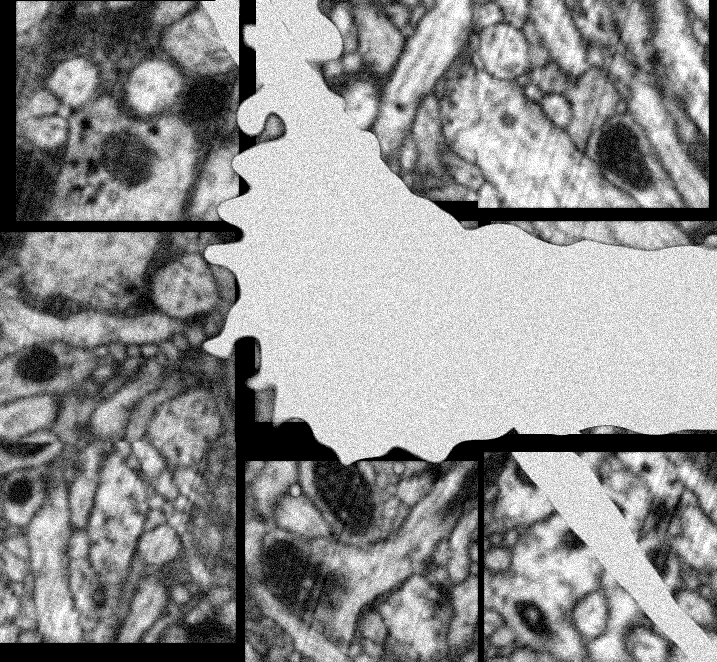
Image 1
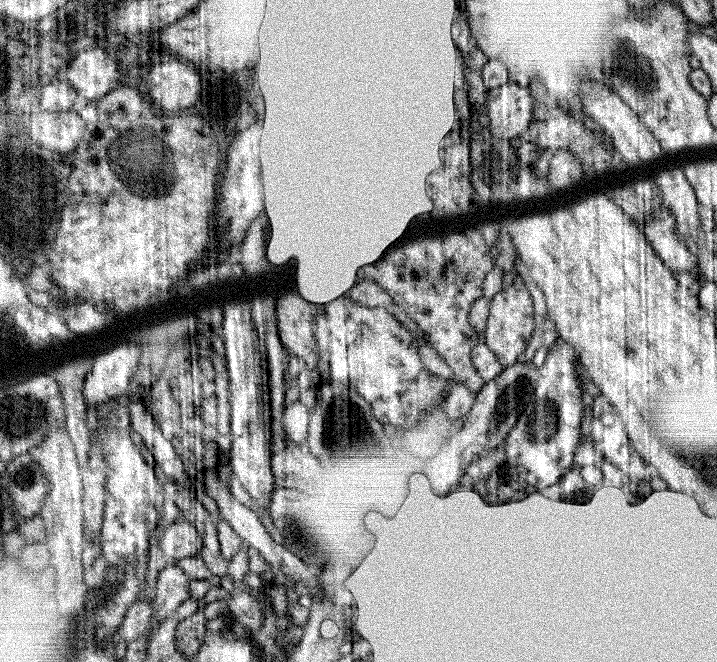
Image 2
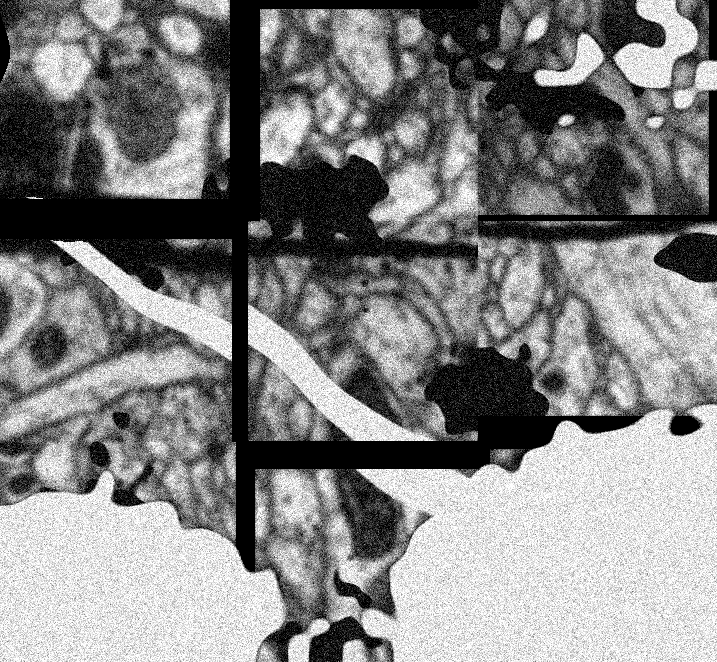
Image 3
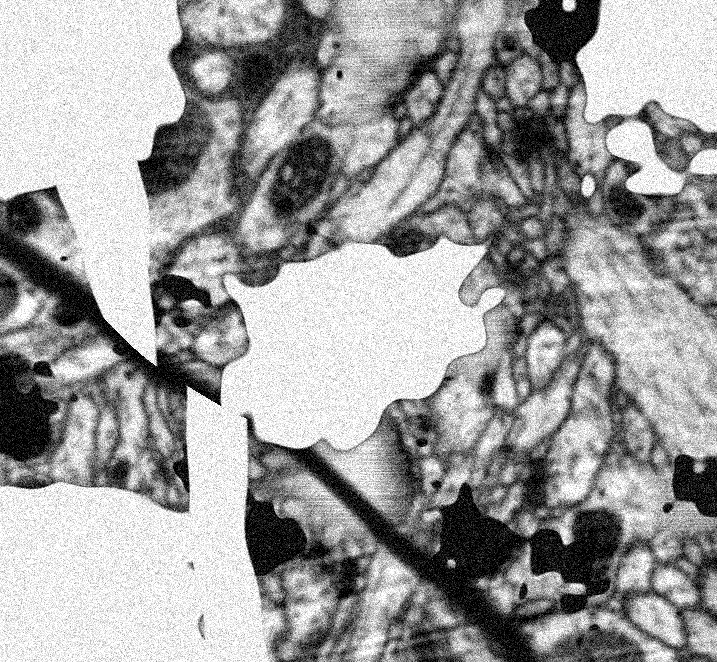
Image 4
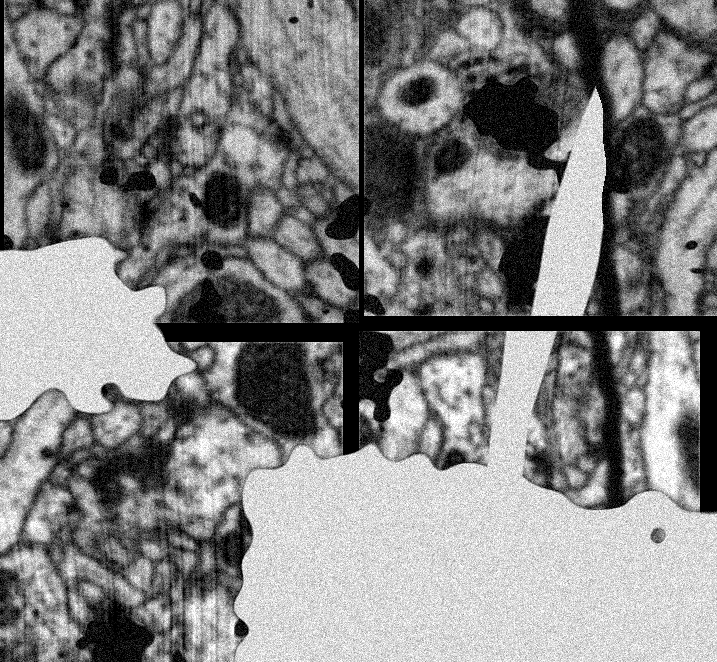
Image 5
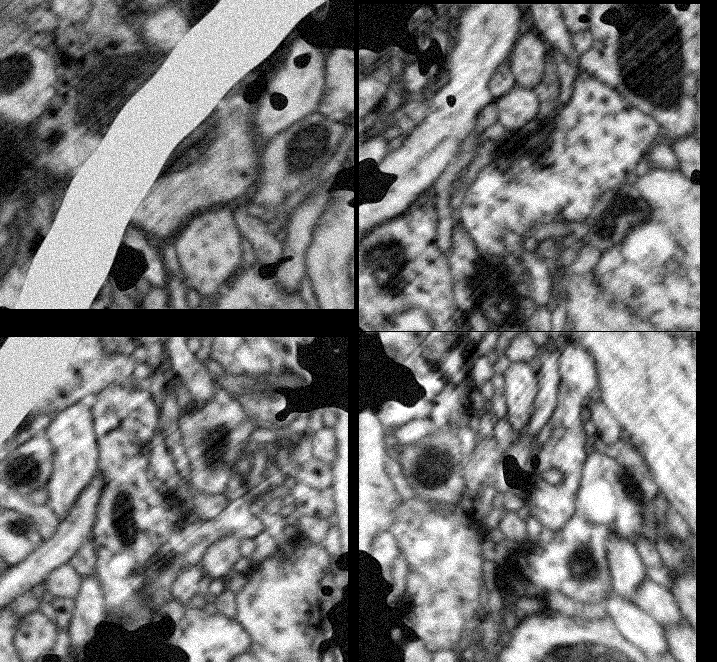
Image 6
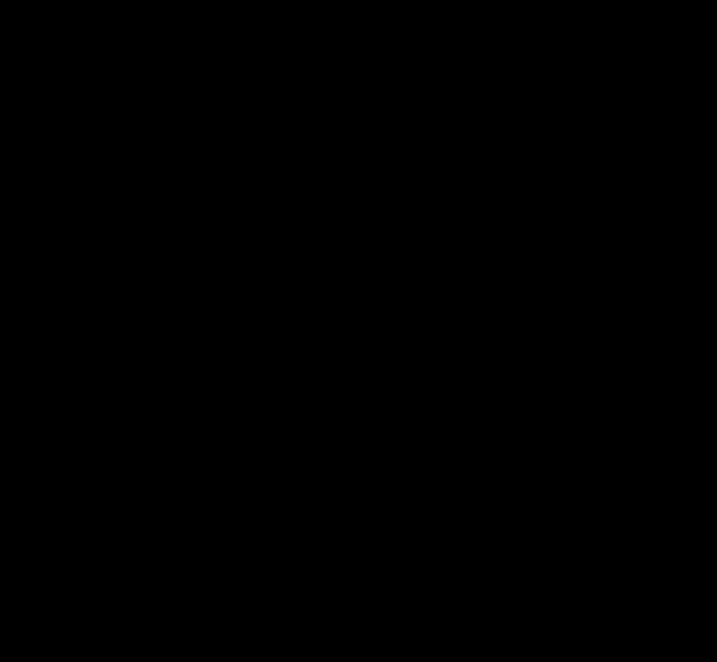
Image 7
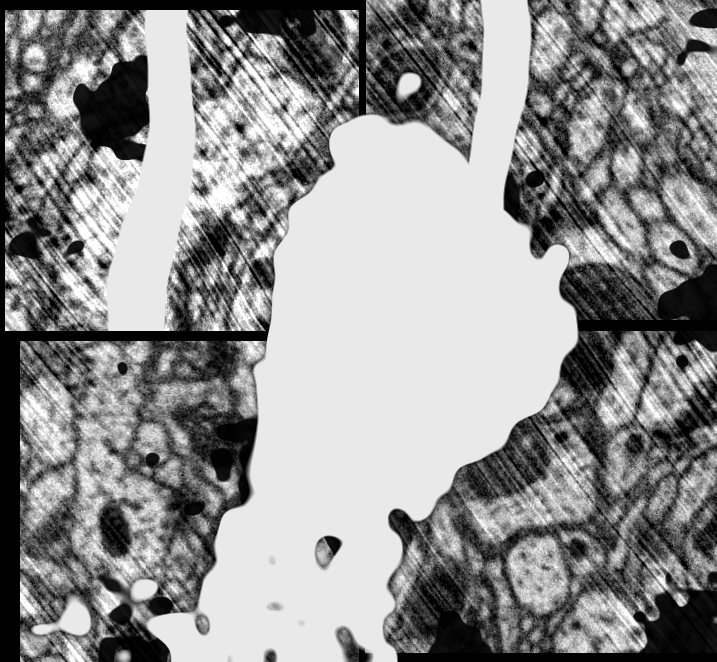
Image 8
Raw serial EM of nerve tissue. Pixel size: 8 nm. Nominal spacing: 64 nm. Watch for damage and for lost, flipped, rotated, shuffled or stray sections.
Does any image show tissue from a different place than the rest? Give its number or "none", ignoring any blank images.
none

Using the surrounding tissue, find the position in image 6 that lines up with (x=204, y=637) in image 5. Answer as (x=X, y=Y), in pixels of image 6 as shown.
(x=574, y=311)

